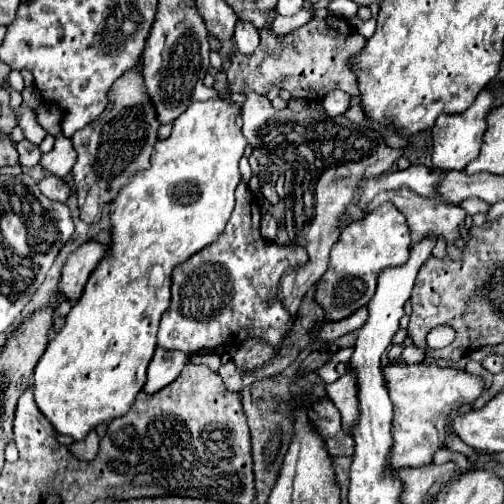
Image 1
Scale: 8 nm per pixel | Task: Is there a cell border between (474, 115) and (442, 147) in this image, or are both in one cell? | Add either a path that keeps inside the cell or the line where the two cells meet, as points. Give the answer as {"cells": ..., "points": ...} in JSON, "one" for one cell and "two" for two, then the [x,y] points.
{"cells":"one","points":[[450,143]]}

